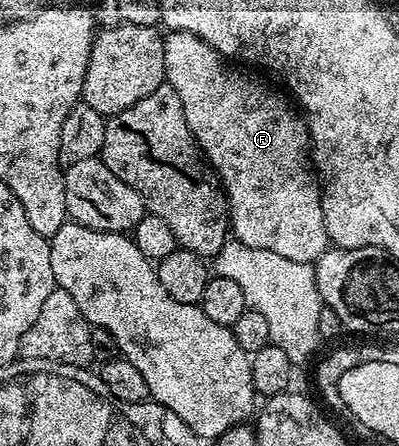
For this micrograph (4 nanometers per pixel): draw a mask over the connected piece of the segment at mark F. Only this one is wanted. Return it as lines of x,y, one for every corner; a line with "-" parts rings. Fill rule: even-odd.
172,31
164,37
164,76
167,84
178,91
182,111
186,111
186,123
201,154
216,170
224,186
231,236
246,243
246,247
274,251
274,255
294,259
294,263
312,265
330,248
330,242
326,219
322,215
322,185
310,160
310,138
305,118
287,96
279,97
270,86
239,73
235,67
221,57
218,50
198,39
198,35

